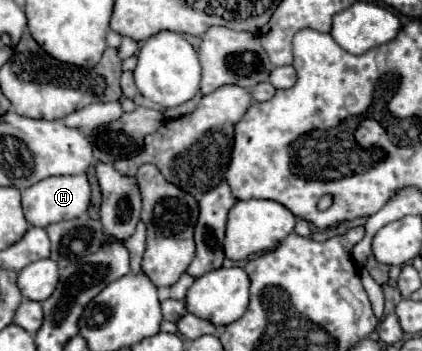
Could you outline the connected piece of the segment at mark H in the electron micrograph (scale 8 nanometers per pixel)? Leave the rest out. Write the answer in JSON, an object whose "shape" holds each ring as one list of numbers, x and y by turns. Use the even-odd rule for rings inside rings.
{"shape":[[85,174,53,176,53,178,47,178,47,180,41,180,41,182,37,182,31,188,21,192,23,212,25,212,25,218,31,226,47,228,47,224,81,216,89,206,89,194,91,194,91,188,89,188,89,182,87,182]]}

